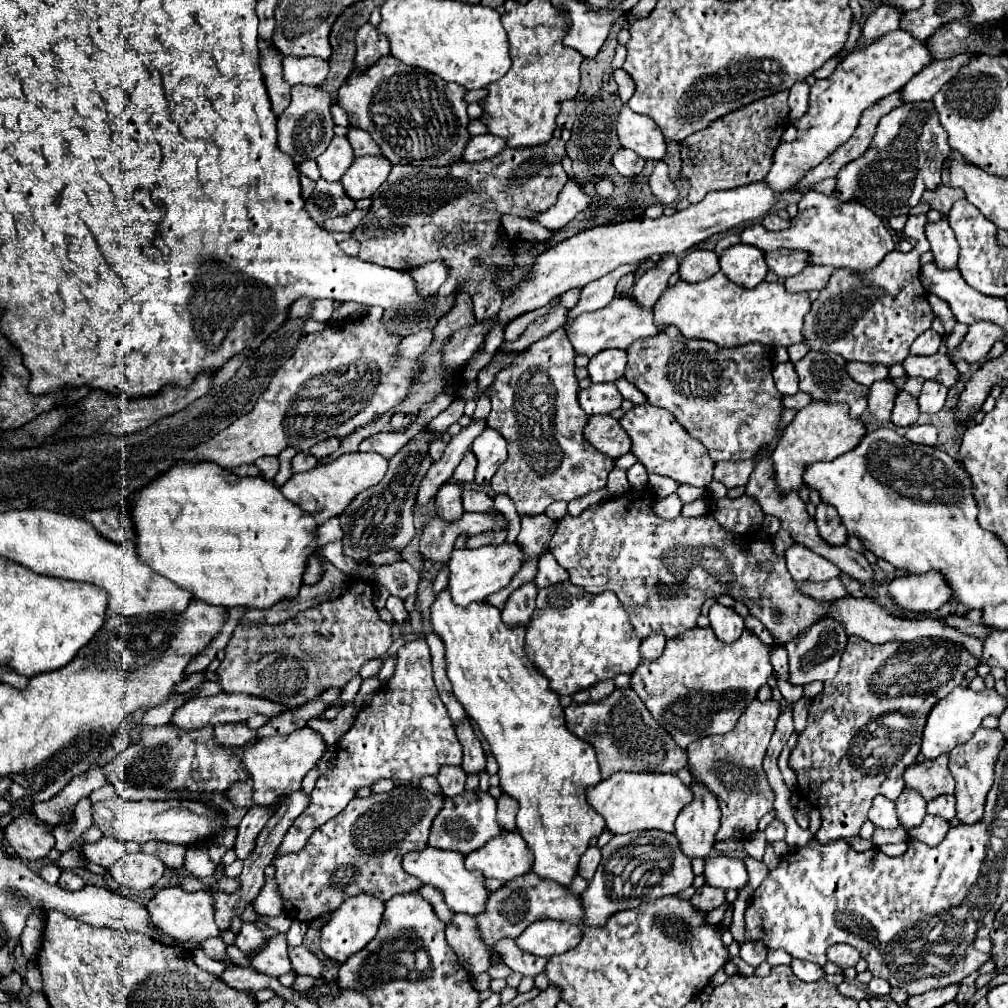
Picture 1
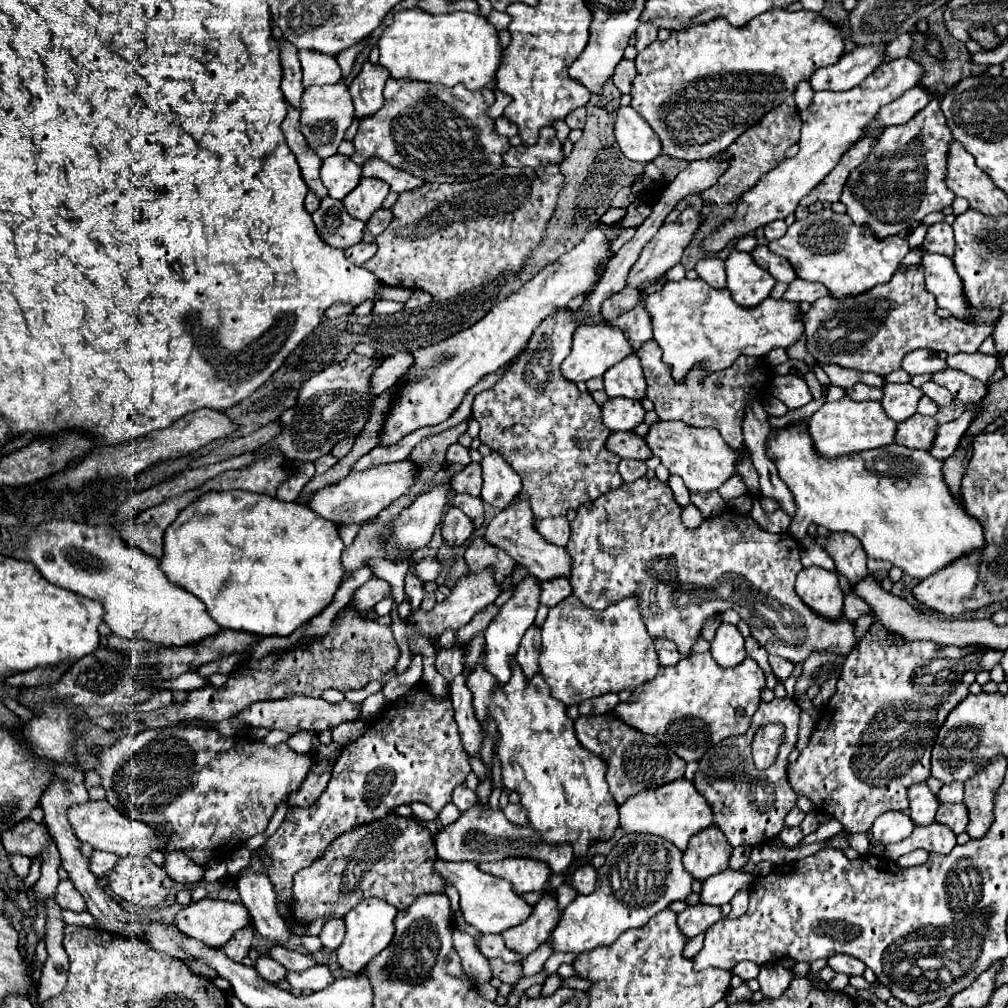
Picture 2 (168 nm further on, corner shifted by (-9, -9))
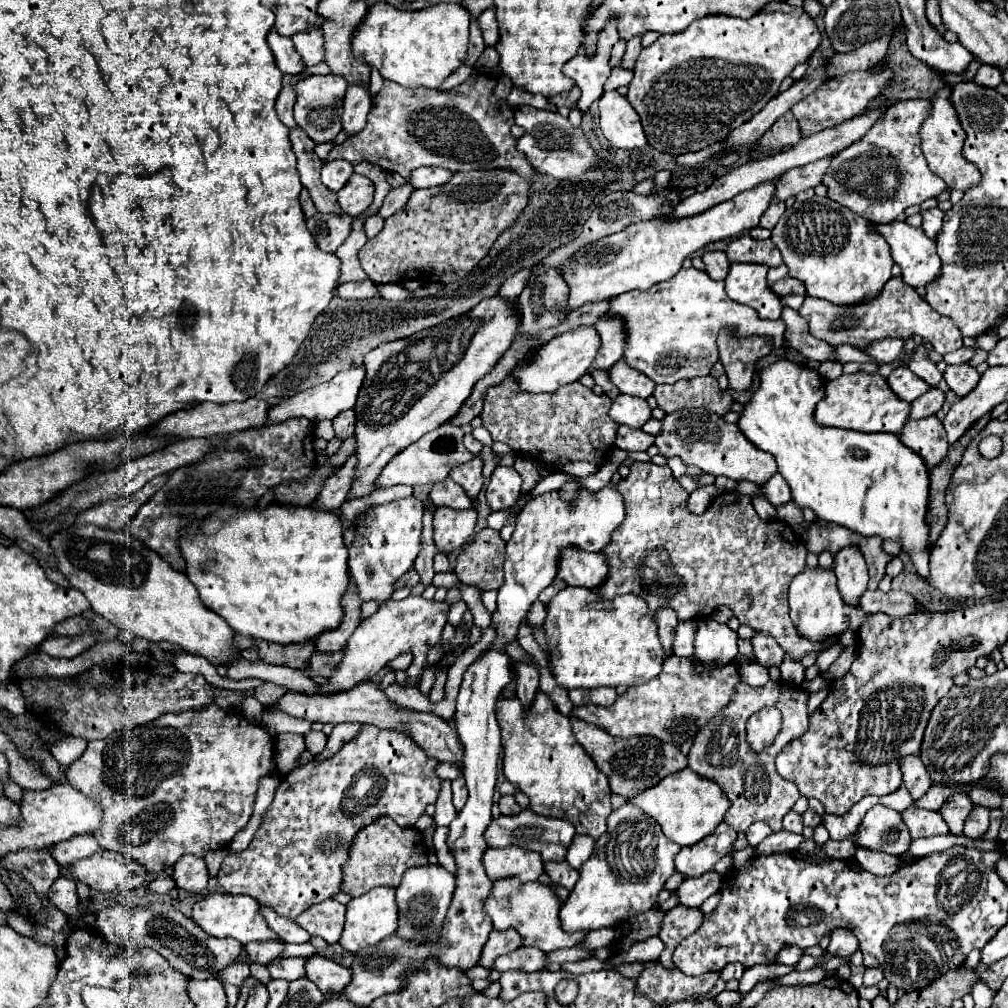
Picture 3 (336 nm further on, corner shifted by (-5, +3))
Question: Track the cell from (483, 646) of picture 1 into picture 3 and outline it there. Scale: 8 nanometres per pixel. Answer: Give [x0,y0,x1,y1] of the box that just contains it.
[497,692,613,840]

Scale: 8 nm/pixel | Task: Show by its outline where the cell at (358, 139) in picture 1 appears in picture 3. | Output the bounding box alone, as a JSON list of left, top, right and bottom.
[411,168,453,188]

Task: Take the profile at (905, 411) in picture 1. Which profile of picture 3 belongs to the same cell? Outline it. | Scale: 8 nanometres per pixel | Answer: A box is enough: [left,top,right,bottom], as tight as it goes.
[899,416,949,468]

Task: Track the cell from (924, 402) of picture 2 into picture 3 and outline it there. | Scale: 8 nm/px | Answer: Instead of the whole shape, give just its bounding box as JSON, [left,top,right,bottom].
[911,388,945,420]

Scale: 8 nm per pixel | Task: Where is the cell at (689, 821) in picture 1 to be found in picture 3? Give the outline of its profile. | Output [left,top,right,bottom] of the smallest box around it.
[675,822,737,878]

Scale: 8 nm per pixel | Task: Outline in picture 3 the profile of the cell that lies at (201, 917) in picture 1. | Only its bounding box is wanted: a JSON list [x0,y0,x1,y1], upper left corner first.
[191,894,279,942]

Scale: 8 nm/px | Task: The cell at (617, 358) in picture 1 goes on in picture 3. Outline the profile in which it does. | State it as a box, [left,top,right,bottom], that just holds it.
[609,360,655,398]

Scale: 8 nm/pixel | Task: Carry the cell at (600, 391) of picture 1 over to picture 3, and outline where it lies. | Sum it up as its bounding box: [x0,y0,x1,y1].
[609,394,651,428]

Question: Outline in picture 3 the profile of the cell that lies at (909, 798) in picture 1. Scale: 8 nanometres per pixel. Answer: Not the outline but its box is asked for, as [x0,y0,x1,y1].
[901,756,931,800]

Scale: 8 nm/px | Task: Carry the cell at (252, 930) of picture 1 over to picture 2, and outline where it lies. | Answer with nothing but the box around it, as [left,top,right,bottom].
[255,952,285,982]

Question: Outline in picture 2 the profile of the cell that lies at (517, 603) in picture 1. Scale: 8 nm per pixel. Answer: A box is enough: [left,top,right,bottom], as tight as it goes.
[515,624,541,678]

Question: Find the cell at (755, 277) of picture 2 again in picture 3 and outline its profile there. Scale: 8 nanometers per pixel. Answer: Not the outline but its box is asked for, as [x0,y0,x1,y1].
[725,264,783,320]

